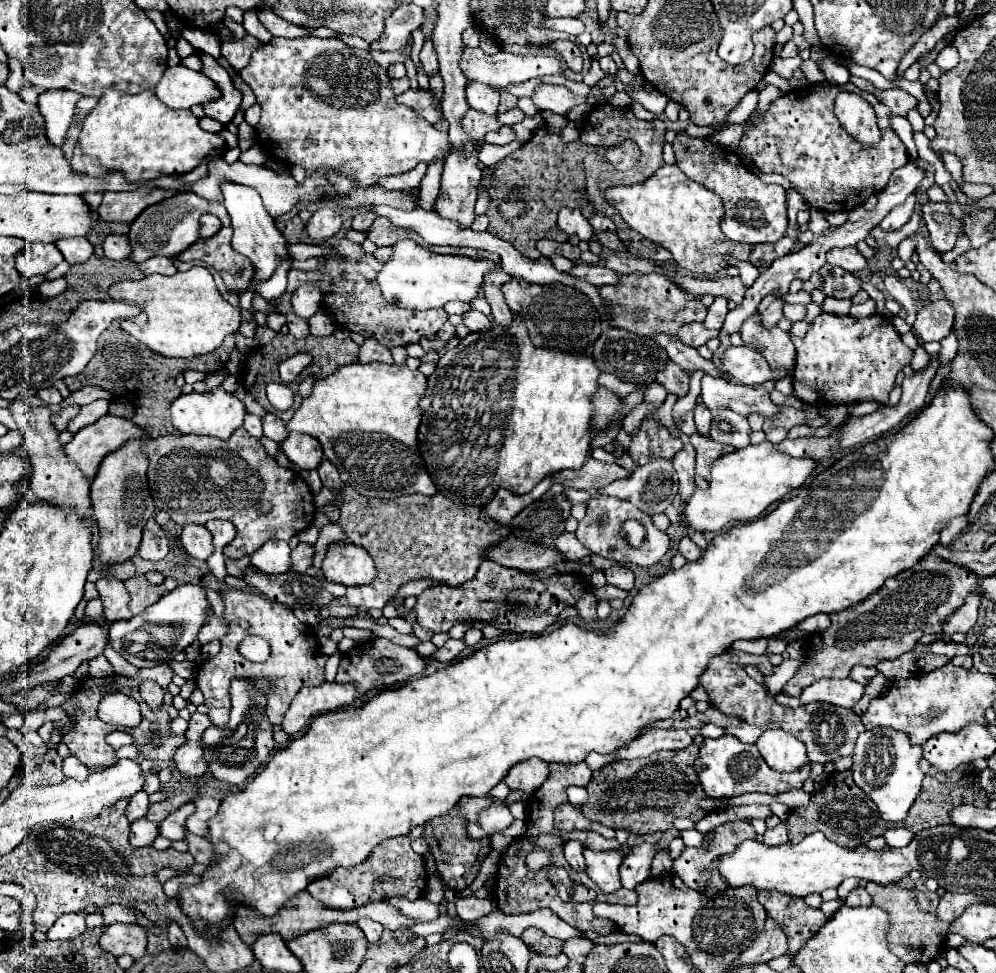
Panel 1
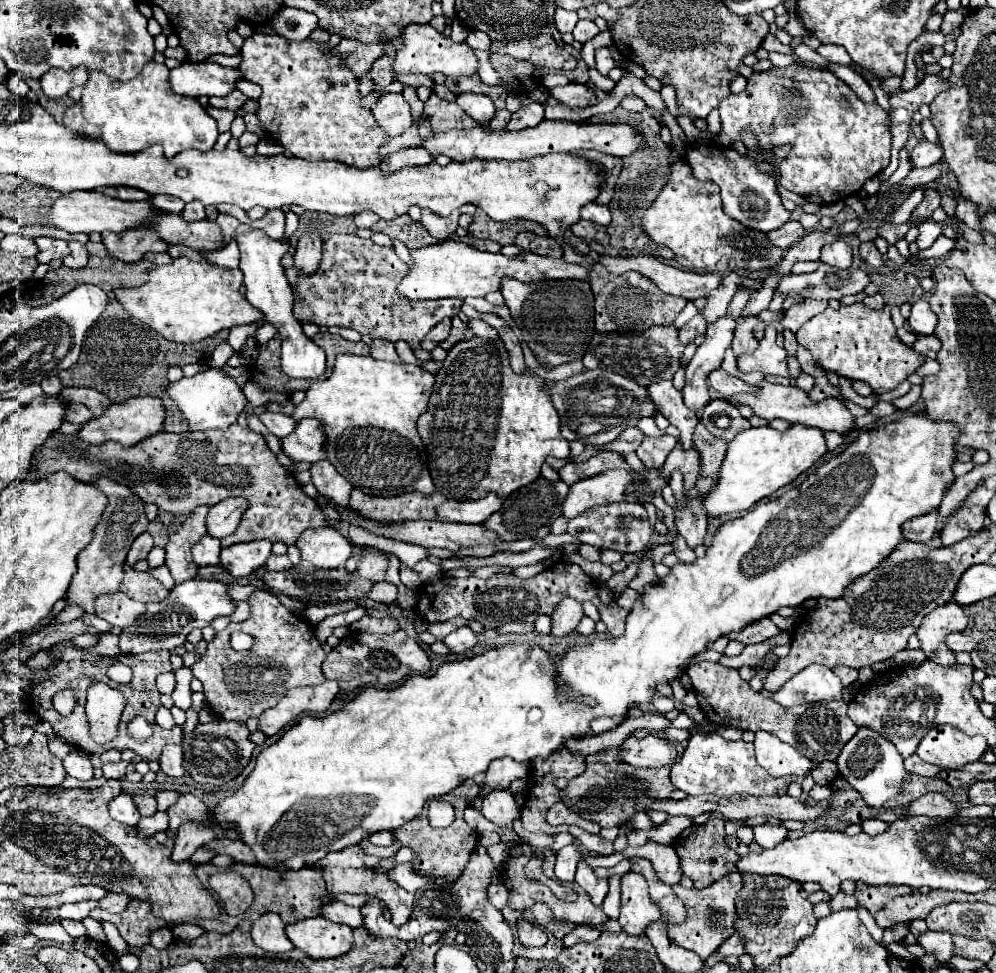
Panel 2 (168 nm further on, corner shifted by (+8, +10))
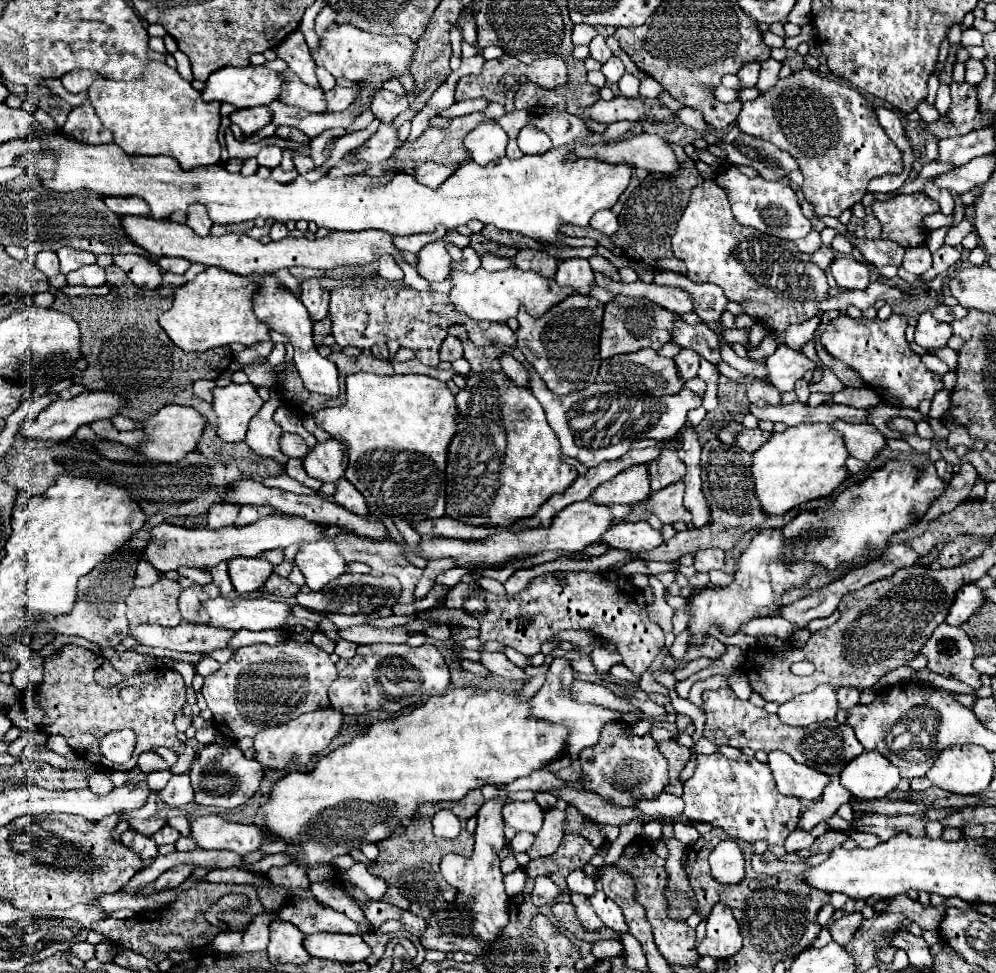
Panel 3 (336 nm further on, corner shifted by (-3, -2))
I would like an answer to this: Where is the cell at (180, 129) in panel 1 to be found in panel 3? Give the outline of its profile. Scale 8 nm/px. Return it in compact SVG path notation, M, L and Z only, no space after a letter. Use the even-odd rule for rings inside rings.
M151 60L143 74L131 82L95 80L89 86L89 100L95 114L107 130L113 132L113 142L127 154L171 156L183 170L205 168L219 162L219 102L205 102L177 70L165 62Z

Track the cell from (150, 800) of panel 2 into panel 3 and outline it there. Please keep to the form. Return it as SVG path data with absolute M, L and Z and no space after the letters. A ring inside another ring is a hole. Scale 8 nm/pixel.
M133 818L131 822L129 822L129 828L133 828L135 832L139 832L139 834L145 834L145 836L153 836L161 826L165 826L165 822L161 820L161 818L147 818L147 820L137 820L137 818Z

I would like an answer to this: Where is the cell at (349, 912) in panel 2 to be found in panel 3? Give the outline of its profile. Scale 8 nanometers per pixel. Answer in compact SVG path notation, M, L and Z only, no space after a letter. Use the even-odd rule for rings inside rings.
M295 900L279 912L279 918L293 922L305 934L317 932L339 932L339 934L359 934L359 928L345 914L323 906L317 900Z

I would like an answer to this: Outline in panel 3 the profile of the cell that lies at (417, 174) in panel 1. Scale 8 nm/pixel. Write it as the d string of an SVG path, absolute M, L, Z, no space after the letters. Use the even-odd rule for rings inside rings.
M419 164L415 170L415 180L419 184L425 184L429 188L439 188L453 172L457 166L443 166L443 164Z

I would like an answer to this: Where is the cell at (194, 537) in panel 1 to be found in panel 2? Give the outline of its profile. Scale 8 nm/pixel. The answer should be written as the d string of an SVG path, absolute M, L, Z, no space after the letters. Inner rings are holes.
M202 536L192 546L192 556L194 556L194 562L200 566L218 564L220 562L220 540L212 536Z

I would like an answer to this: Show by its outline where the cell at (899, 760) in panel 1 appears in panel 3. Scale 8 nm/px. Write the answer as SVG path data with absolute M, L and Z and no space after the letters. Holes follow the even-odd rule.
M863 752L839 774L841 786L861 800L885 798L891 790L895 790L899 780L899 768L895 768L879 752Z

